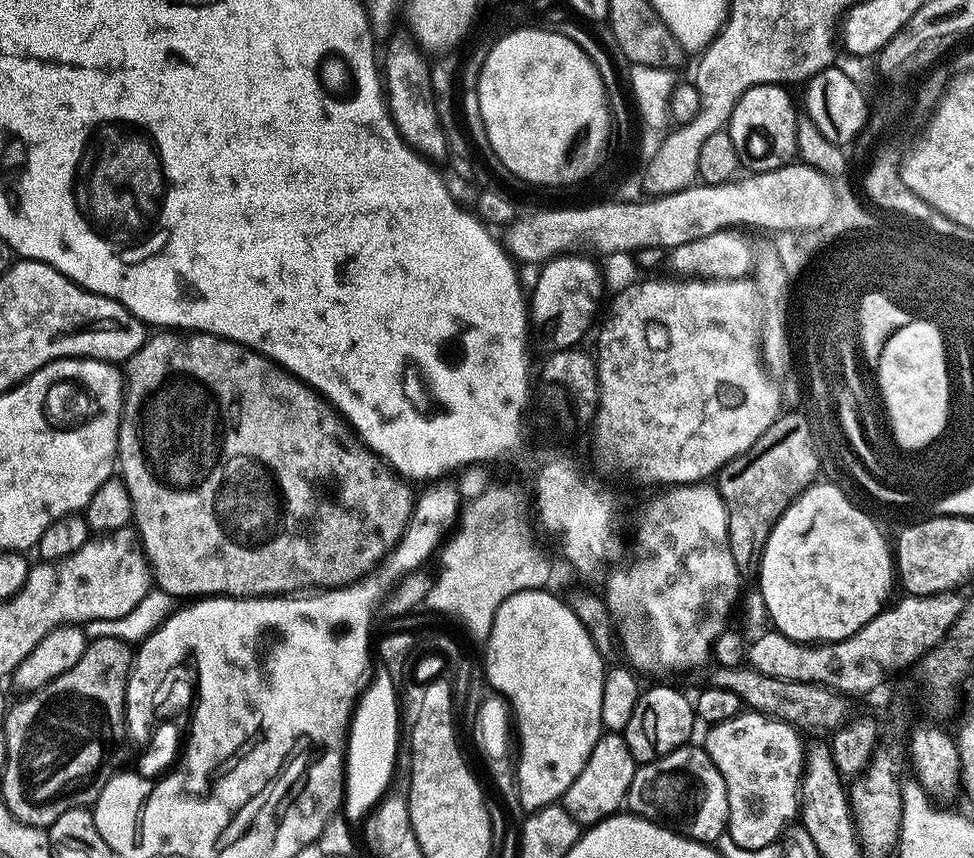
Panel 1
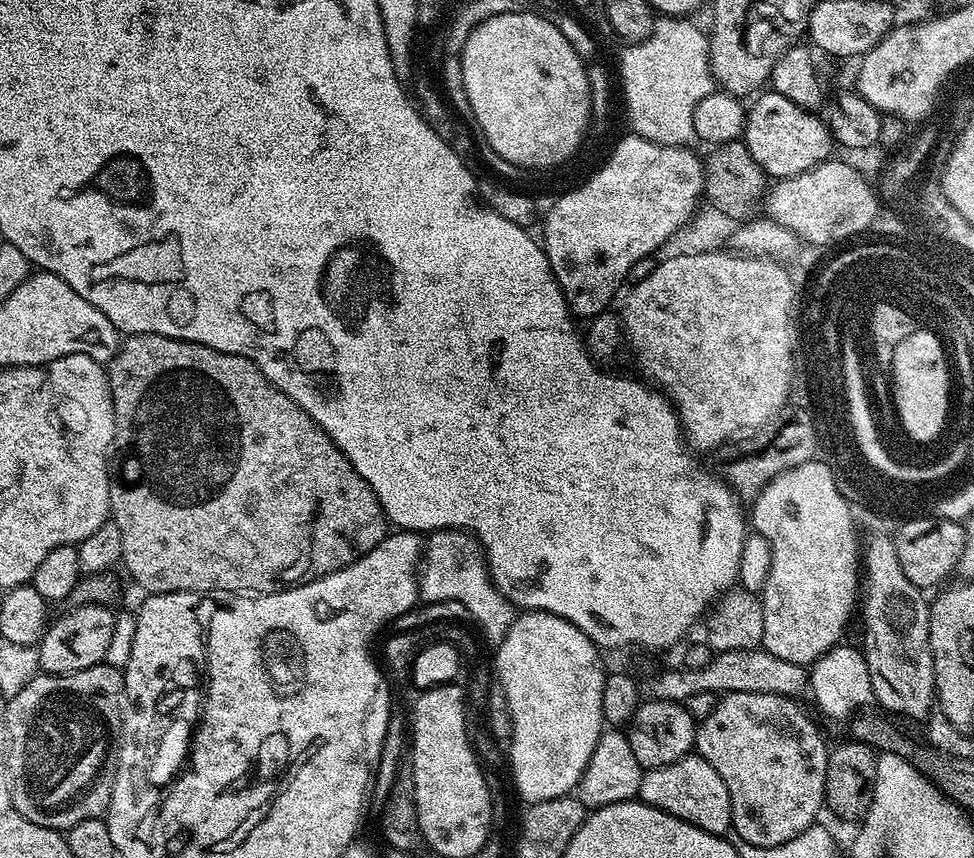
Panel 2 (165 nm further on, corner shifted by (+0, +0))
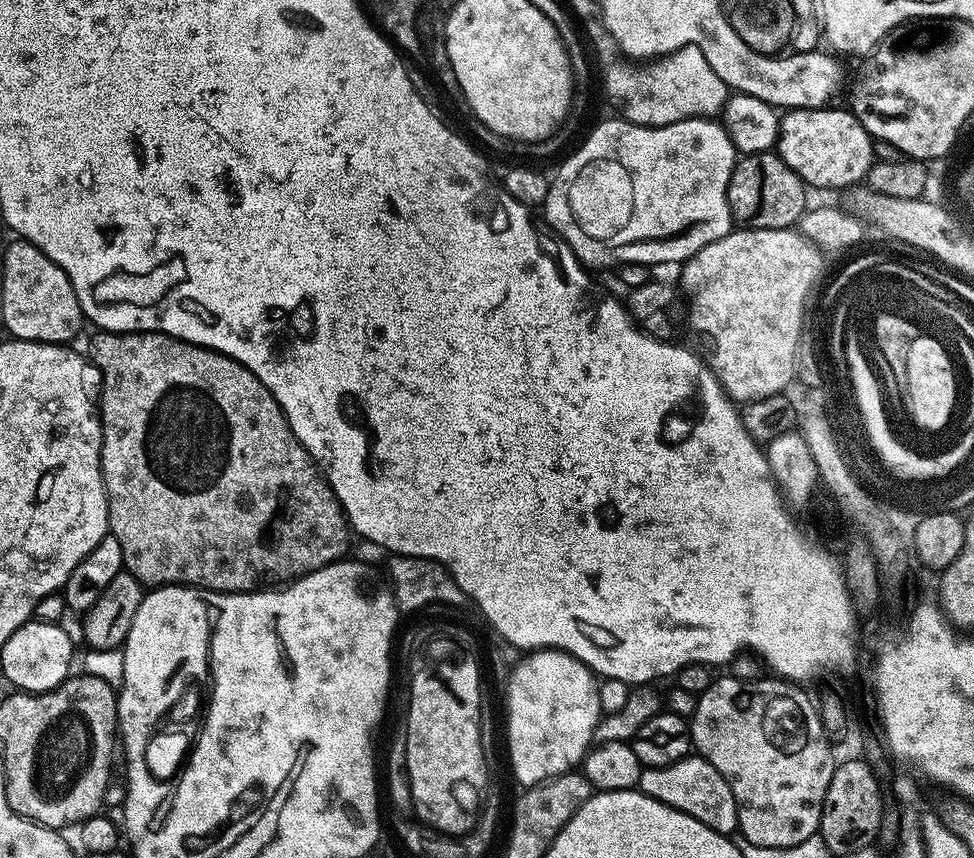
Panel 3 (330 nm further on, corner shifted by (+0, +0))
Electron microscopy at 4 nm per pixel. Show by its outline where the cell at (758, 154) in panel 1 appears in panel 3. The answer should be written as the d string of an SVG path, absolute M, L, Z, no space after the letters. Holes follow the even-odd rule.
M837 106L794 108L780 116L780 135L775 151L804 179L809 189L845 188L856 186L867 177L874 163L874 140L851 111Z

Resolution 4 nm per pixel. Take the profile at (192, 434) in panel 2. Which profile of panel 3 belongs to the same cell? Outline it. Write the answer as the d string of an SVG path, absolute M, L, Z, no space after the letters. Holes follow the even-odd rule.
M103 330L95 333L92 345L86 349L92 365L100 371L100 425L102 426L102 446L100 447L100 469L104 479L104 489L108 495L108 531L118 538L118 546L122 546L122 558L124 559L123 571L129 572L142 586L163 586L166 584L182 584L193 588L208 588L211 592L255 592L265 586L284 586L293 580L299 580L302 576L308 576L327 564L335 564L337 560L345 555L348 548L348 536L350 537L350 525L344 514L344 507L340 499L334 494L334 490L324 479L323 471L318 467L311 454L298 442L294 430L290 430L288 419L280 404L270 394L270 390L259 380L258 377L242 362L238 362L232 356L216 352L212 348L203 348L197 344L191 344L185 340L179 340L168 336L165 332L106 332Z

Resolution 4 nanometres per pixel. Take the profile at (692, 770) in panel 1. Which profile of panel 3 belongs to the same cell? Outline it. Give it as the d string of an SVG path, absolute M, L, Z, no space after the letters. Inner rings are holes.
M699 754L684 756L670 766L644 768L638 788L650 798L674 810L682 810L682 814L690 814L690 818L698 818L702 826L710 826L710 830L718 830L718 834L732 836L737 831L741 807L736 803L726 778L722 778L722 774L718 774L718 770Z

